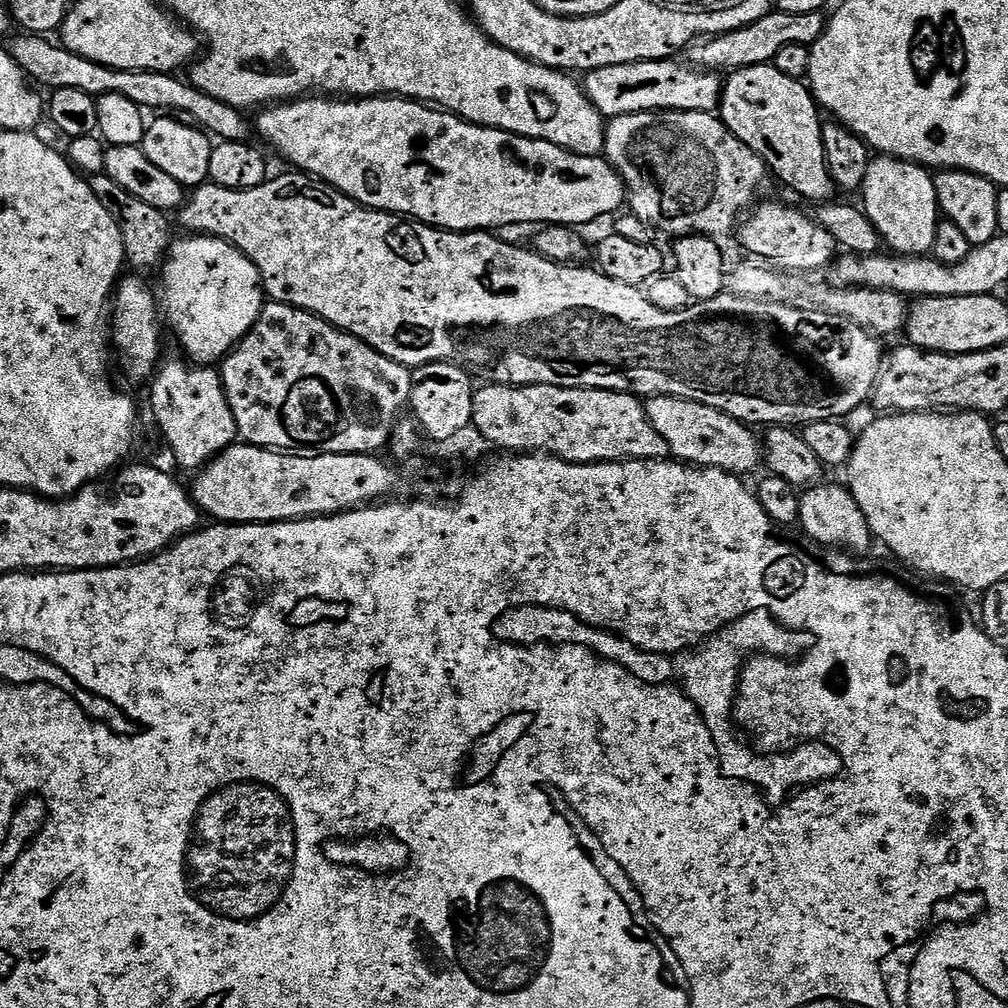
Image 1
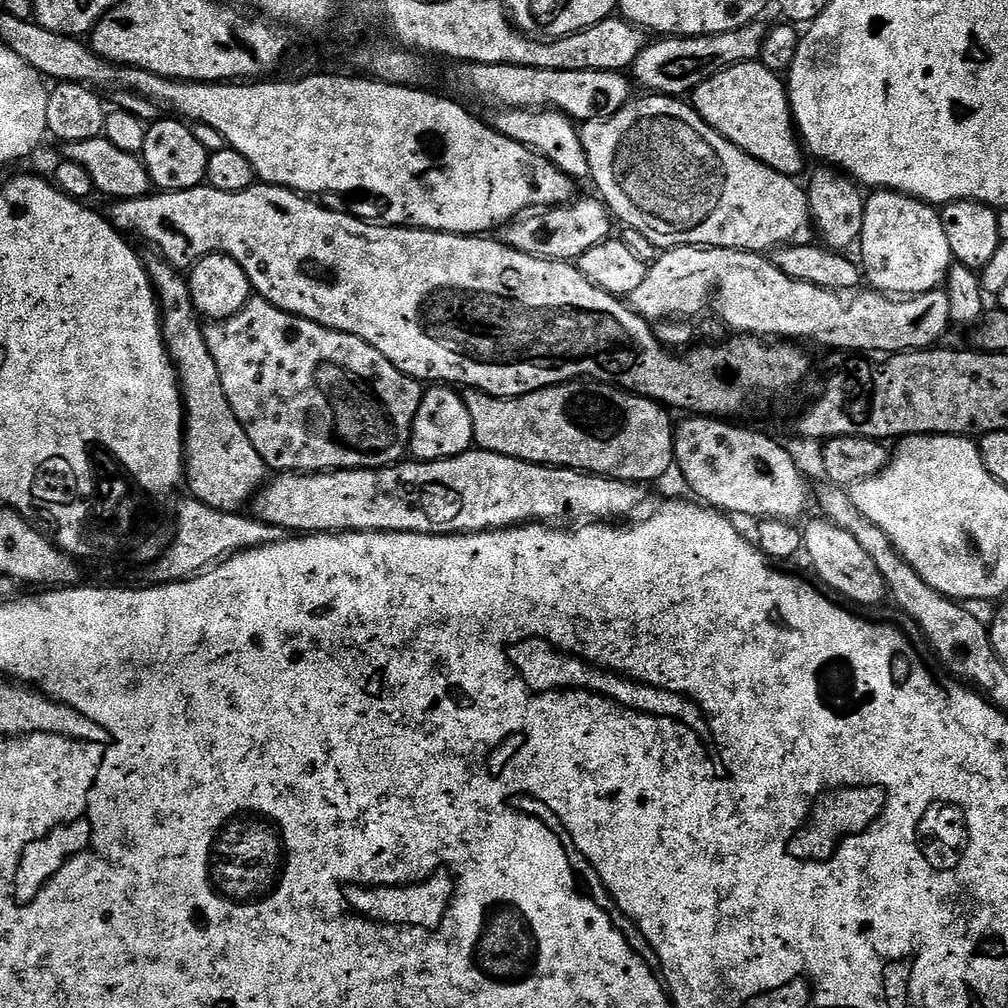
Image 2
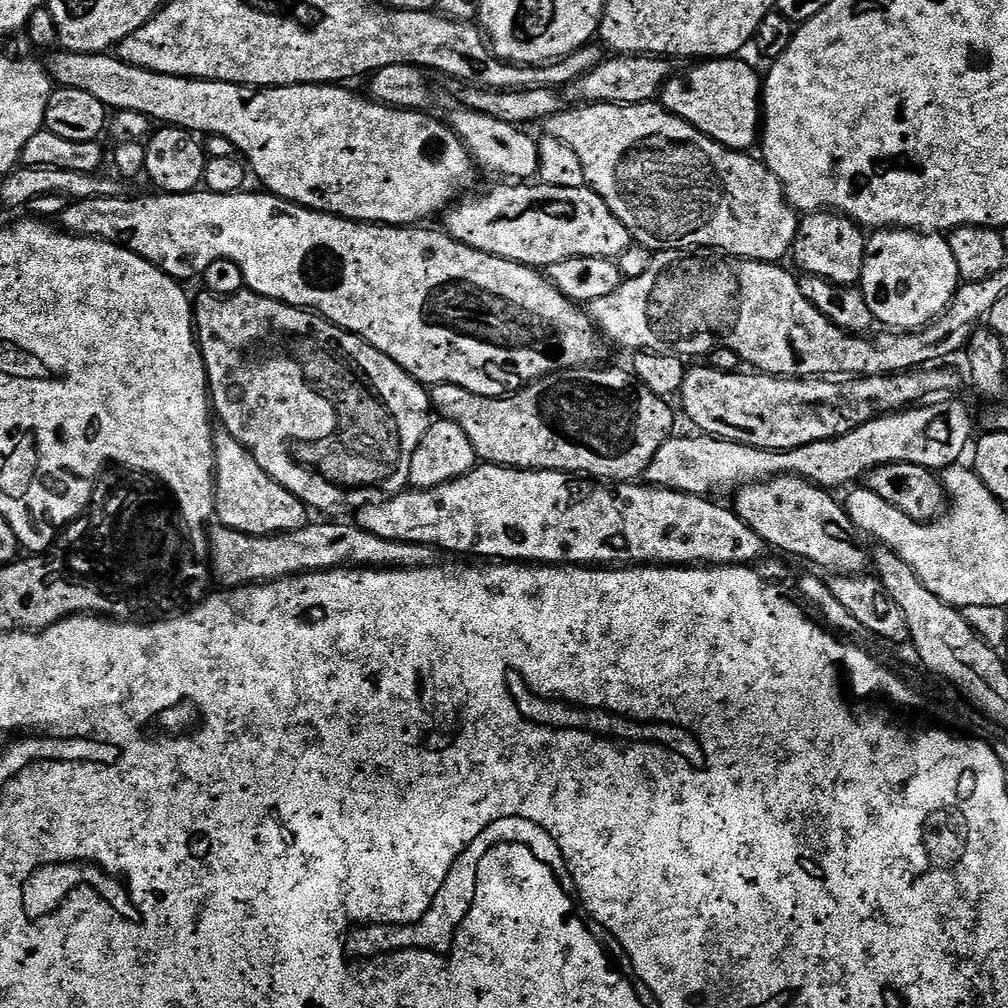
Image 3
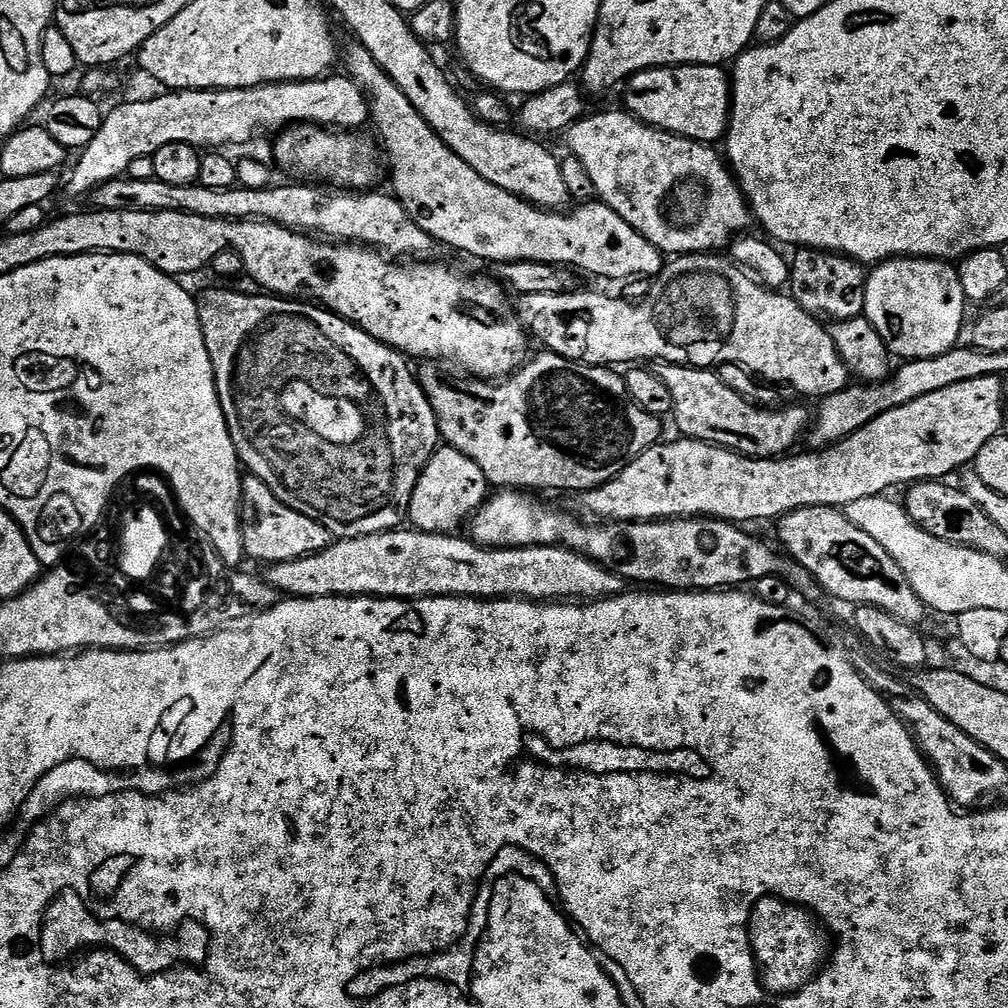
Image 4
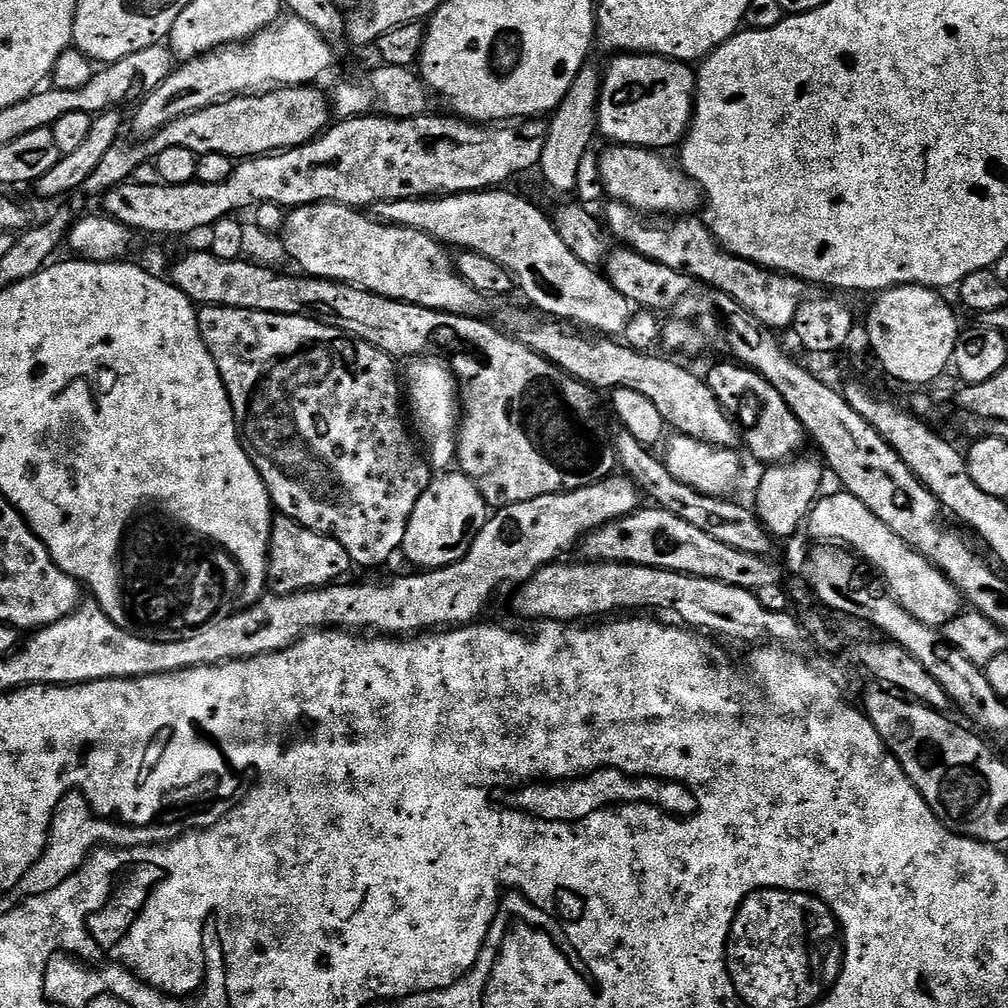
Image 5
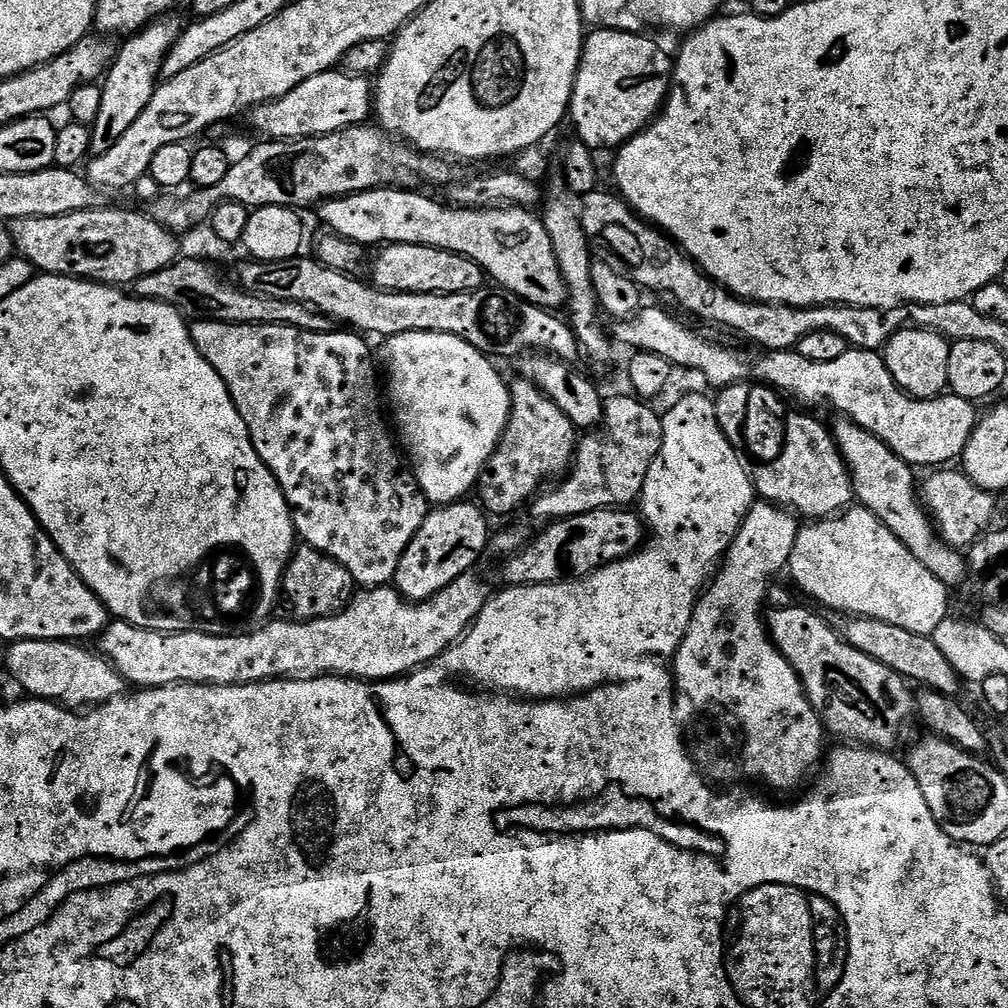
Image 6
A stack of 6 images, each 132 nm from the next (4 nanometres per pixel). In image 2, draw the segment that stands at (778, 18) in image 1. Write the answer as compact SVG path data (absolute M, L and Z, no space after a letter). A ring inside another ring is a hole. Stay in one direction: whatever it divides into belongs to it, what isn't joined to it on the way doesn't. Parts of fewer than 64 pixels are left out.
M757 22L742 26L742 30L734 30L726 34L713 36L670 36L656 38L645 43L642 54L632 63L630 76L637 85L640 84L648 94L658 96L687 97L702 82L709 80L727 68L736 64L756 62L760 59L762 42L766 31L765 25ZM640 83L640 84L639 84Z

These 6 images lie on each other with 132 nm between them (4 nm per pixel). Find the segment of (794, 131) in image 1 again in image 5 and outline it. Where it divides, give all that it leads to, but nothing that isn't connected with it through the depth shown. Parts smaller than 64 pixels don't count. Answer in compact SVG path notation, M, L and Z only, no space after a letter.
M620 54L613 60L616 61L608 69L603 69L600 81L600 104L596 107L599 135L605 136L613 145L629 144L635 148L653 150L675 149L687 137L692 127L697 73L692 73L687 63L668 60L665 56Z

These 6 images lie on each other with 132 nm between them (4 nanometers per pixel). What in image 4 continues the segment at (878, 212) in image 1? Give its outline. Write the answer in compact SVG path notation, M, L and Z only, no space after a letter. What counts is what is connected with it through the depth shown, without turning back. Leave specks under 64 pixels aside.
M919 258L883 260L867 273L864 289L866 290L864 315L872 323L874 330L878 330L882 342L893 357L900 356L901 361L934 358L938 354L946 354L961 343L962 333L966 328L966 320L964 324L966 301L959 271L951 263Z

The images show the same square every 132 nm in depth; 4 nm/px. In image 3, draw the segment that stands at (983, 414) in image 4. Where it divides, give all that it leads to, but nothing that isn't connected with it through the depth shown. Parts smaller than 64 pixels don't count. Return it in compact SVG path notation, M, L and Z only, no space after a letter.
M940 398L937 404L924 402L919 406L904 409L903 412L892 412L888 416L879 416L862 426L858 430L850 430L850 434L842 434L833 440L822 442L810 442L806 446L798 446L794 450L785 452L767 452L765 448L755 448L745 444L735 444L729 440L719 440L716 436L696 434L692 436L673 435L654 454L646 473L649 485L658 488L672 488L676 492L685 492L705 498L720 498L723 492L735 493L745 484L757 484L759 480L771 480L773 476L801 476L804 480L811 480L822 488L837 490L843 484L851 480L867 477L870 470L874 470L883 464L897 464L898 462L910 462L914 466L943 470L951 468L961 459L964 451L969 451L973 443L972 436L972 412L960 400L956 398Z

